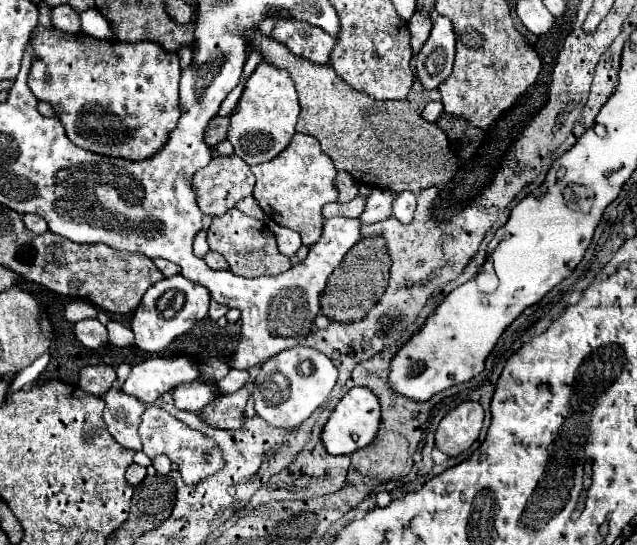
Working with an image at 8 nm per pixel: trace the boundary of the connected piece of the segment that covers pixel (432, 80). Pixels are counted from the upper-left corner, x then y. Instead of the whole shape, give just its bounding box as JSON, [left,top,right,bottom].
[414,16,456,90]

